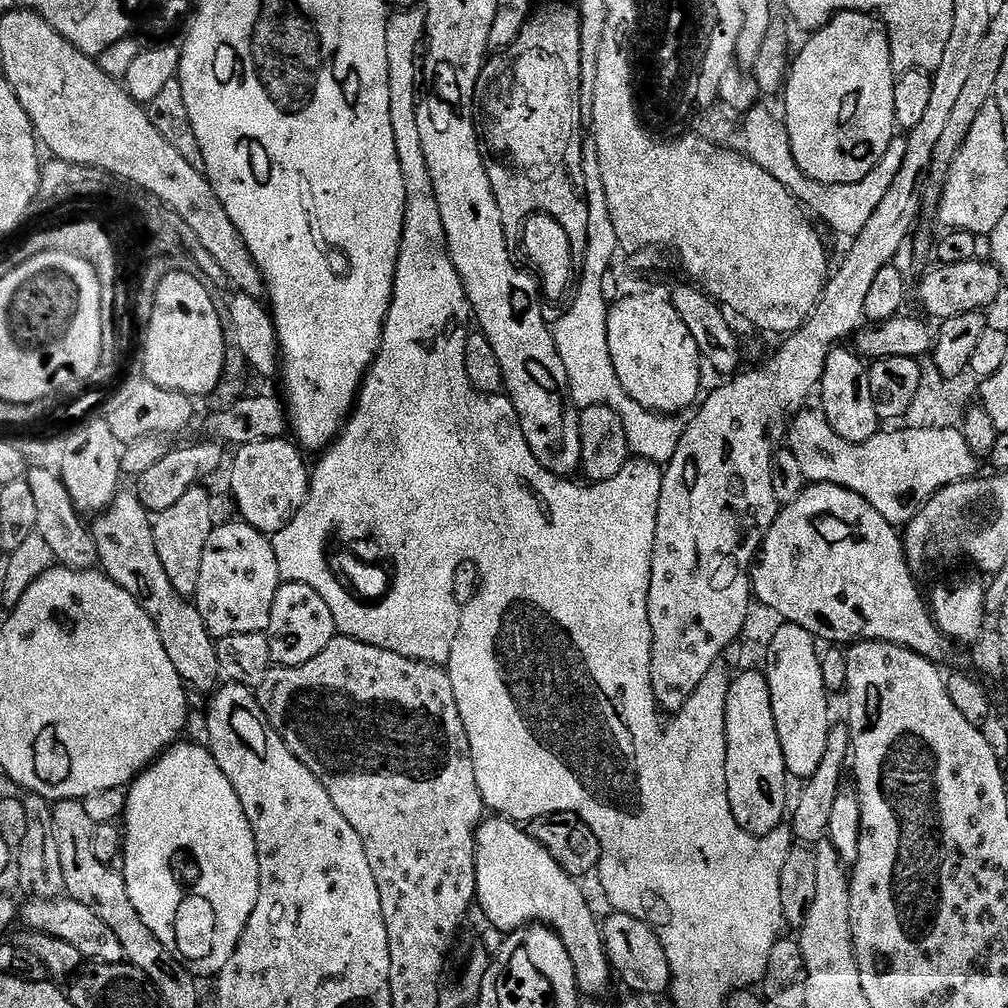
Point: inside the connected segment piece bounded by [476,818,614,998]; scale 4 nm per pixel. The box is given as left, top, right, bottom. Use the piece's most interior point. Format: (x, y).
(517, 882)

